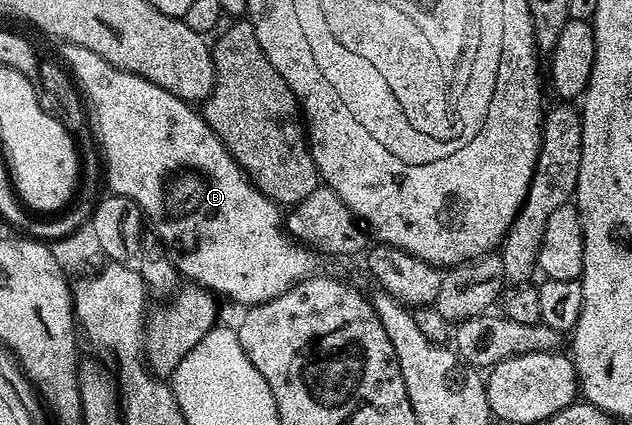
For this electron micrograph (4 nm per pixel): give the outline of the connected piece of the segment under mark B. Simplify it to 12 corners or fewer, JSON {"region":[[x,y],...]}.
{"region":[[65,44],[106,185],[243,307],[317,272],[189,102]]}

